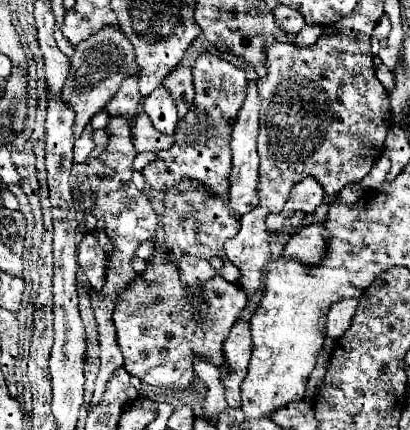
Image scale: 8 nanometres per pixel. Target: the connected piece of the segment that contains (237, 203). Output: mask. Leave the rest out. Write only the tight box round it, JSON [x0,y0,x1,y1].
[229,82,261,216]

